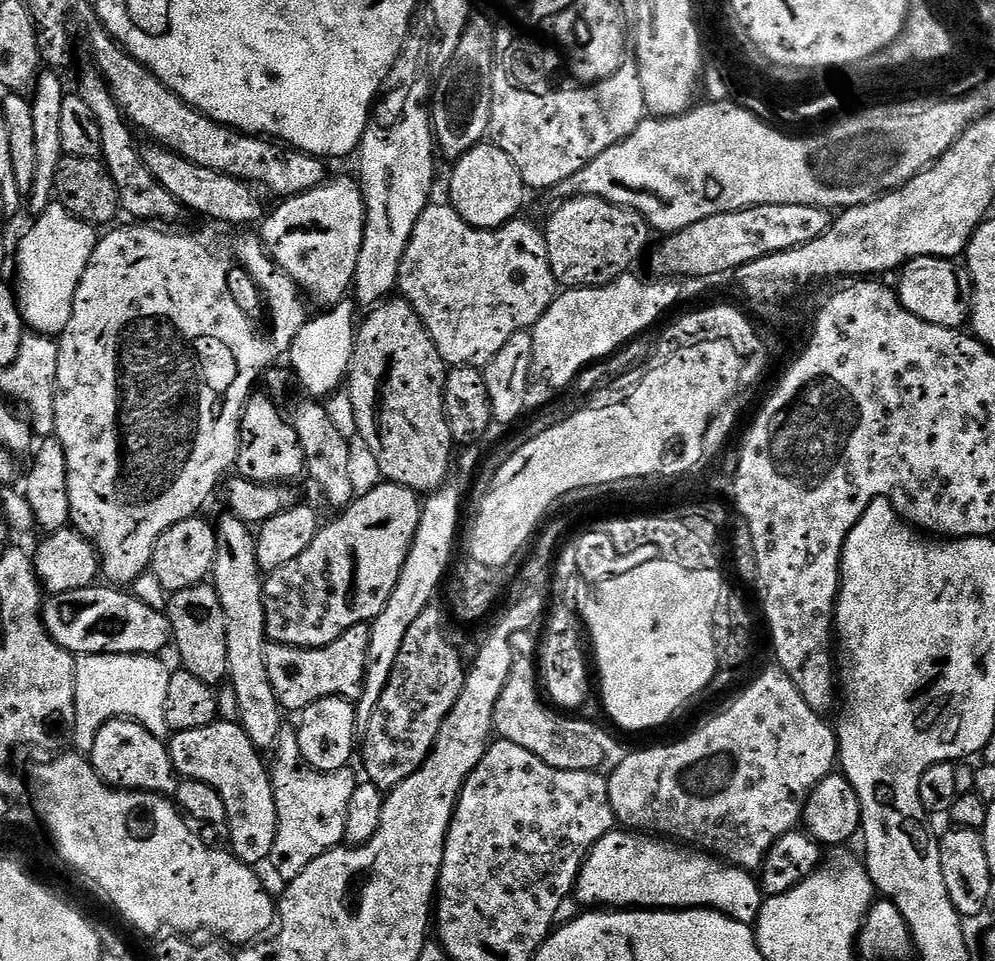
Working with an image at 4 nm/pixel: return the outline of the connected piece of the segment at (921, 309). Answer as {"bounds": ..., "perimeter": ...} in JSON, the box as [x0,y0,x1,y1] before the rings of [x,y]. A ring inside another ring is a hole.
{"bounds":[899,256,972,329],"perimeter":[[[920,256],[908,261],[899,273],[901,306],[934,326],[963,329],[972,315],[972,276],[967,267],[956,264],[955,259],[943,260],[941,256]]]}

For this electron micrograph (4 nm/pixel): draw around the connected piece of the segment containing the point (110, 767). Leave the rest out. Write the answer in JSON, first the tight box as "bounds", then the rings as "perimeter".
{"bounds":[90,718,178,793],"perimeter":[[[121,718],[102,726],[90,753],[92,768],[104,783],[130,792],[175,793],[178,773],[168,753],[168,745],[161,737],[150,734],[146,726],[136,720]]]}

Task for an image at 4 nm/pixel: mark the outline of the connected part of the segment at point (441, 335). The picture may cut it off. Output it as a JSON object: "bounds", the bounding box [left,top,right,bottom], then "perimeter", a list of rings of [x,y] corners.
{"bounds":[398,204,558,370],"perimeter":[[[429,204],[428,209],[422,214],[422,218],[418,218],[418,226],[414,226],[414,234],[406,246],[406,254],[400,263],[398,292],[403,299],[411,304],[412,309],[418,314],[418,318],[424,323],[425,330],[430,334],[438,354],[442,354],[445,364],[452,368],[478,368],[482,370],[491,362],[494,354],[498,354],[498,350],[502,350],[502,346],[506,346],[506,342],[510,342],[510,338],[514,338],[514,334],[529,331],[538,322],[538,318],[542,318],[542,314],[546,314],[548,307],[557,298],[558,285],[554,278],[554,270],[550,270],[544,234],[539,227],[535,228],[534,225],[527,224],[524,218],[517,218],[500,228],[475,228],[467,224],[452,209],[451,204],[446,206]]]}

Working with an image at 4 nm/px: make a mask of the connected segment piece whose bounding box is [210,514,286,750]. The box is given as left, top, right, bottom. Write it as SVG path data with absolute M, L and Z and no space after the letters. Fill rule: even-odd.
M224 514L220 521L215 521L214 527L216 557L210 583L216 589L218 602L222 602L222 610L226 614L226 658L230 687L238 698L238 723L246 730L256 748L272 750L280 739L280 731L286 727L286 716L274 694L274 686L270 684L270 674L266 674L269 638L264 609L265 577L258 566L256 538L249 525L231 514Z

